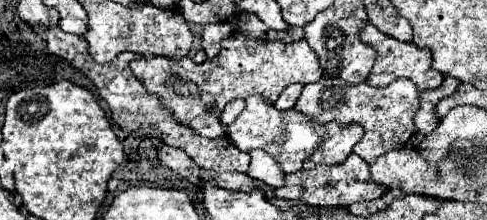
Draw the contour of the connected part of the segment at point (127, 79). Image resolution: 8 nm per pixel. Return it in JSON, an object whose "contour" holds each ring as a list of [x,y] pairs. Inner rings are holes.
{"contour":[[[51,27],[47,29],[47,47],[53,55],[63,57],[65,61],[69,61],[75,69],[83,71],[99,89],[99,95],[107,101],[109,111],[111,111],[111,119],[119,125],[119,129],[123,129],[125,133],[135,133],[135,135],[143,135],[147,139],[153,141],[153,145],[169,145],[169,147],[177,147],[183,149],[199,167],[203,169],[211,169],[211,171],[239,171],[239,173],[247,173],[249,167],[249,155],[239,151],[235,145],[231,145],[229,139],[219,139],[219,141],[211,141],[205,139],[201,135],[197,135],[193,129],[181,125],[171,113],[169,109],[159,101],[159,97],[155,97],[153,93],[149,93],[143,83],[131,73],[129,63],[133,59],[137,59],[137,55],[133,57],[131,53],[121,53],[115,61],[99,65],[91,59],[89,53],[77,53],[77,37],[71,33],[63,33],[59,27]]]}

